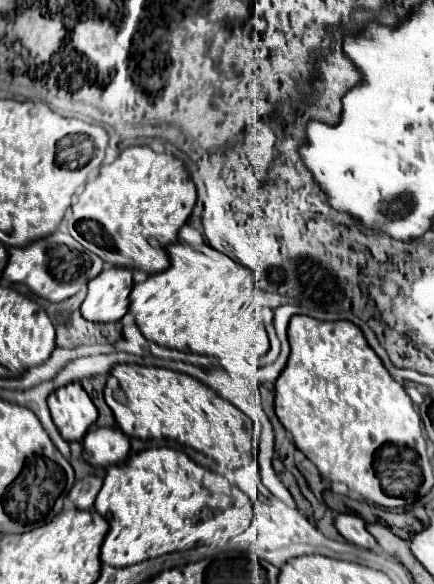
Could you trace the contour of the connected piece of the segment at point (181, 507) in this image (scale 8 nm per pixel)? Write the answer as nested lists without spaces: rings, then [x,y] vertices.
[[[171,448],[143,450],[141,454],[133,454],[127,460],[127,464],[107,468],[103,488],[99,490],[95,500],[95,510],[109,522],[109,532],[101,546],[101,560],[115,568],[133,566],[143,560],[157,558],[169,552],[189,550],[199,544],[209,544],[209,540],[217,534],[217,524],[223,526],[223,530],[219,532],[225,532],[225,542],[227,542],[233,536],[245,532],[253,518],[253,506],[245,490],[241,492],[225,476],[197,466],[183,452]]]

